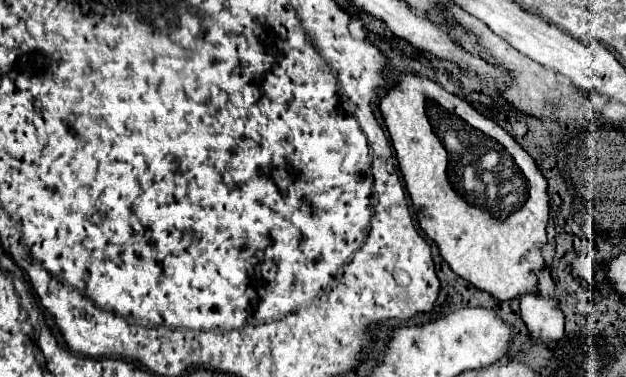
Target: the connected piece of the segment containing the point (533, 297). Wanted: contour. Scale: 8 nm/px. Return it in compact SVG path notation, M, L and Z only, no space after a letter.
M537 291L523 293L519 299L521 299L521 317L533 339L557 341L563 337L565 315L555 297Z

